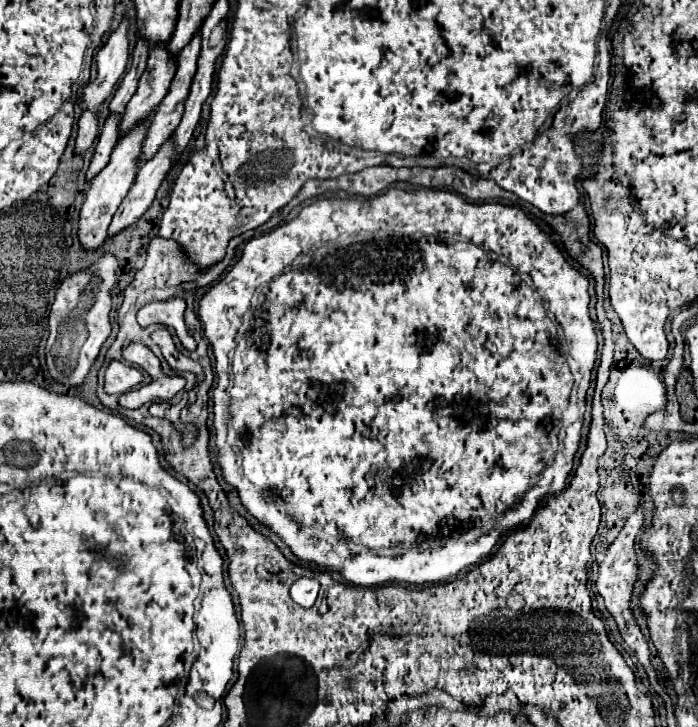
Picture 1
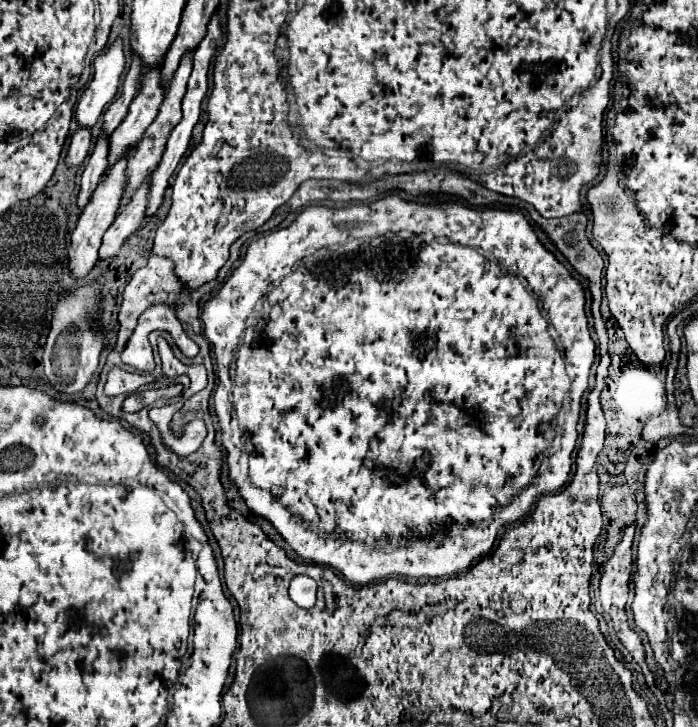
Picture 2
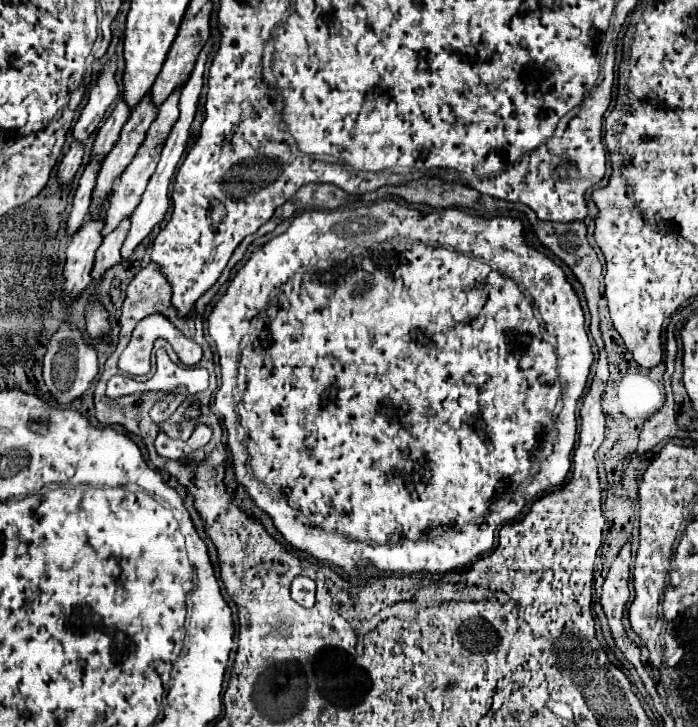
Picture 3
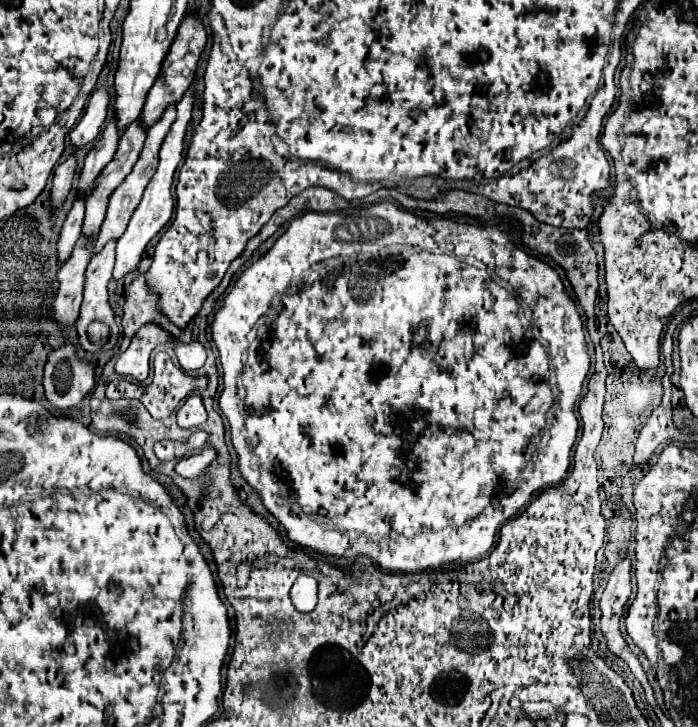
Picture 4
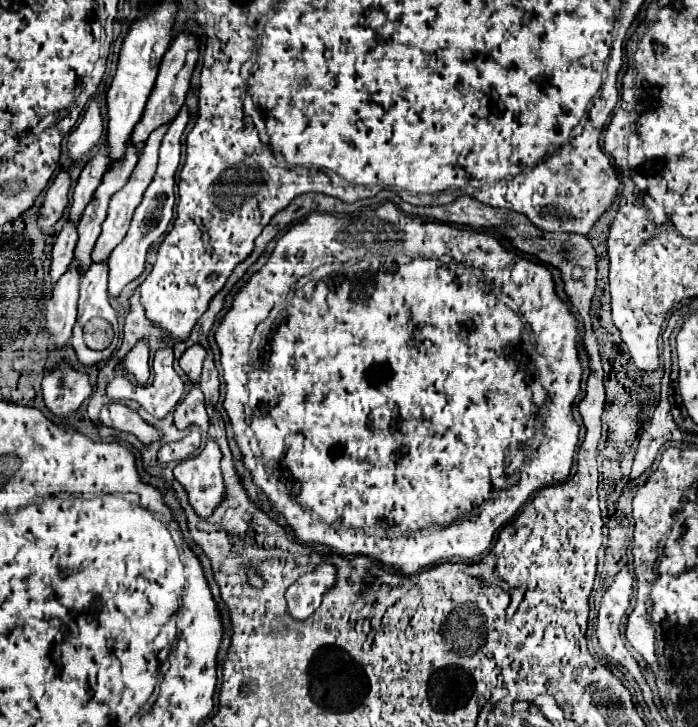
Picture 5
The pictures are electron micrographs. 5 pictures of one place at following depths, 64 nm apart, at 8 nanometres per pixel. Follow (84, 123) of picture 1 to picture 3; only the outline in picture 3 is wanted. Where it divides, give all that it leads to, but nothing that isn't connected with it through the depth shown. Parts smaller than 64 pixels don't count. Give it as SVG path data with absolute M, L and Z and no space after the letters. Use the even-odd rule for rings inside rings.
M72 142L70 150L66 152L66 156L62 158L62 162L60 162L58 170L56 170L60 188L66 188L66 186L74 180L78 168L80 168L80 164L82 164L82 156L84 156L84 144Z

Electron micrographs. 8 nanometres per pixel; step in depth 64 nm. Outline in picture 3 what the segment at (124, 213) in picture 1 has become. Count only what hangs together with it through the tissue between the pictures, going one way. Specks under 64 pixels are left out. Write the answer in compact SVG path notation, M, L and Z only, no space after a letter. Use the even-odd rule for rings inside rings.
M124 220L124 224L120 224L120 228L116 228L116 232L112 232L112 236L106 236L102 240L102 246L98 248L98 252L94 256L94 266L90 272L94 282L100 282L102 276L106 274L106 270L110 270L114 264L118 264L120 244L124 242L124 232L128 232L128 220Z

